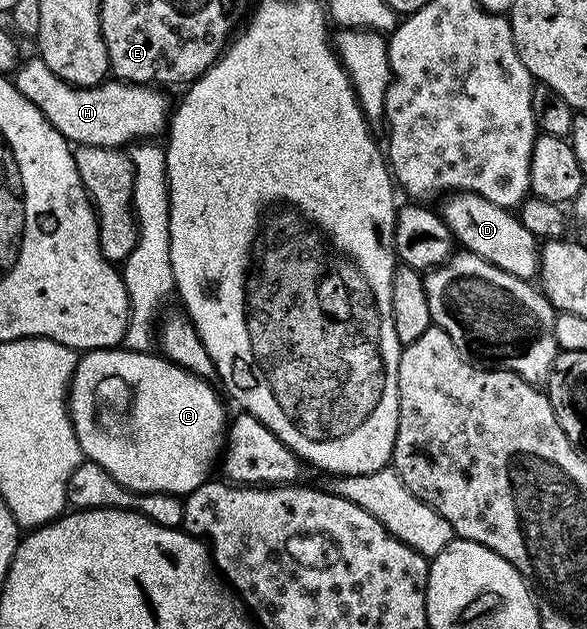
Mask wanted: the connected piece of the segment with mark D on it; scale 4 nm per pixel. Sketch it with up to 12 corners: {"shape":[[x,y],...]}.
{"shape":[[455,192],[438,212],[461,250],[532,279],[538,238],[513,210]]}

